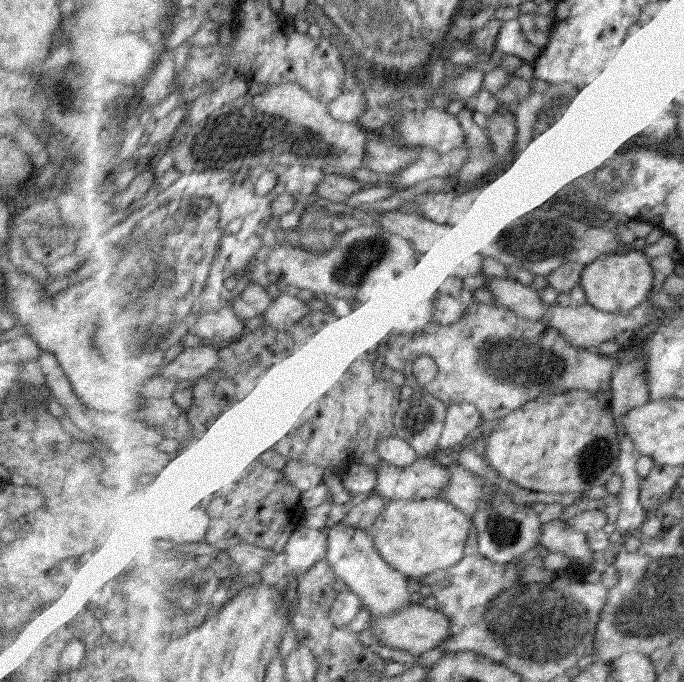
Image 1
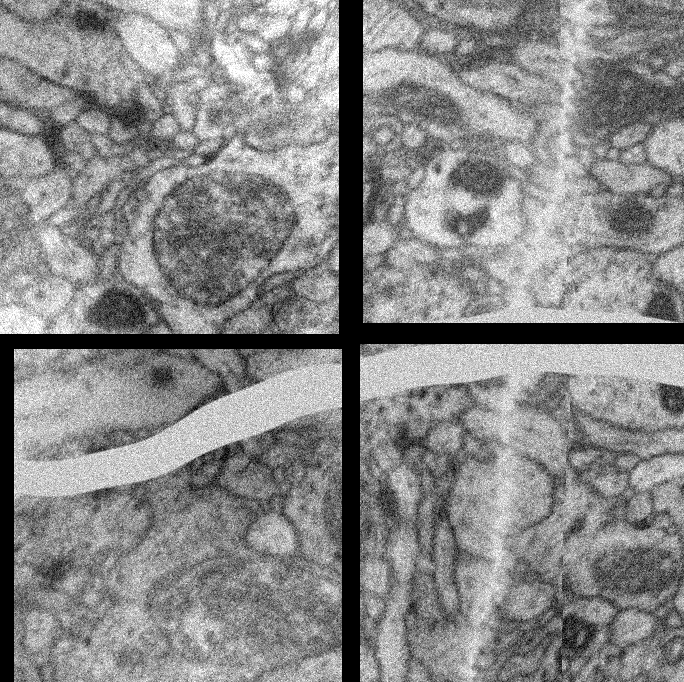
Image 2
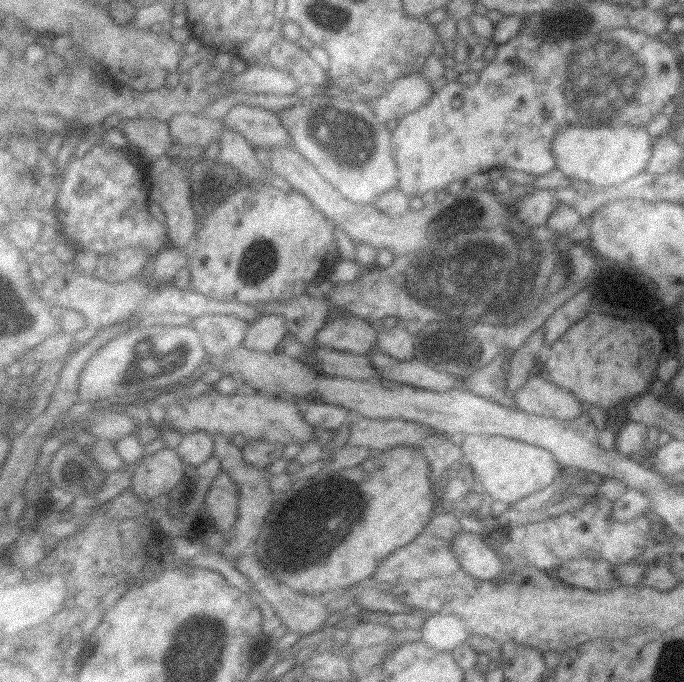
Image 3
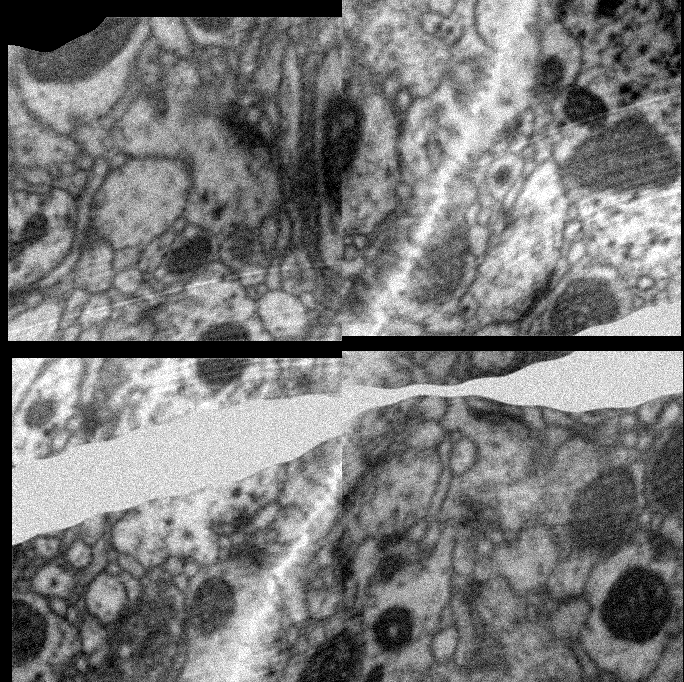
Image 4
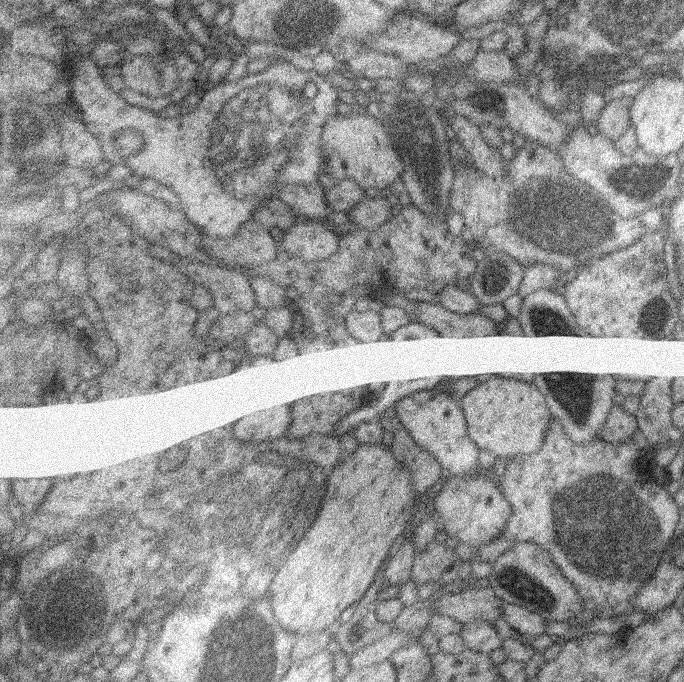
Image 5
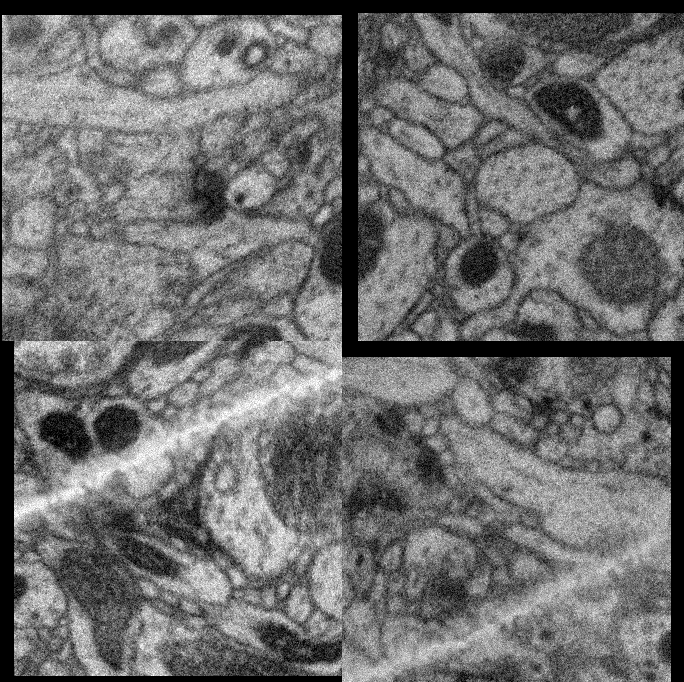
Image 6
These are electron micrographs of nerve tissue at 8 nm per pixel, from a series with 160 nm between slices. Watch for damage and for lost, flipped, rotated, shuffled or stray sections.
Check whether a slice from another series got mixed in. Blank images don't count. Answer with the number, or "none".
4

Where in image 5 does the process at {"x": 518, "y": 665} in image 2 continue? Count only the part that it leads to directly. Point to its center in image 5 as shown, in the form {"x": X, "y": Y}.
{"x": 479, "y": 603}

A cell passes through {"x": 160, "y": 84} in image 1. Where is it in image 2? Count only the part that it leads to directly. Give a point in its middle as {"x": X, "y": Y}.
{"x": 181, "y": 101}

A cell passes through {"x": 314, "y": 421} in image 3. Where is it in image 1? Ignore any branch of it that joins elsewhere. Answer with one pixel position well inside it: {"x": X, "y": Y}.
{"x": 359, "y": 479}

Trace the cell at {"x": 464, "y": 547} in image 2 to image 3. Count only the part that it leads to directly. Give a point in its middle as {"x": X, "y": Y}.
{"x": 510, "y": 470}

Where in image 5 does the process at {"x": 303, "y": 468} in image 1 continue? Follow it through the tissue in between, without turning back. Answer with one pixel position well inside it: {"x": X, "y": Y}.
{"x": 367, "y": 328}

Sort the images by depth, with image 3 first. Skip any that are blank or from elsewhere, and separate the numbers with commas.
3, 6, 5, 1, 2

